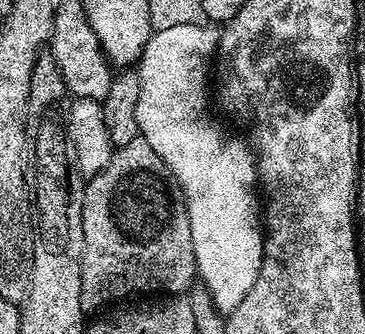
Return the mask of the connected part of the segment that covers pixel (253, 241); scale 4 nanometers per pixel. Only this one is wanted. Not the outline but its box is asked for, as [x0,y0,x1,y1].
[138,23,264,313]

